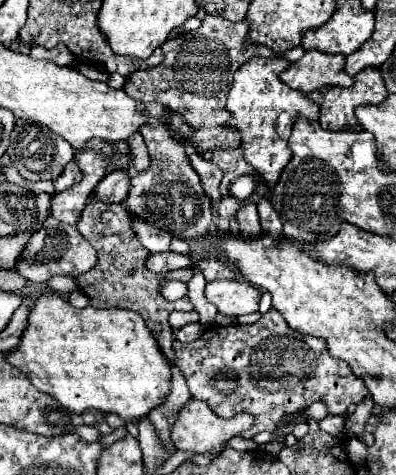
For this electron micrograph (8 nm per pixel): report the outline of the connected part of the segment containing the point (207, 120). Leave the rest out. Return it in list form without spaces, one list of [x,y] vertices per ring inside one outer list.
[[[206,16],[198,30],[184,32],[178,38],[166,40],[162,46],[164,62],[152,70],[138,70],[128,76],[124,92],[140,102],[160,102],[164,108],[172,108],[172,112],[180,114],[184,122],[194,128],[194,134],[188,136],[188,144],[192,144],[198,152],[208,152],[214,148],[238,148],[240,132],[232,132],[222,124],[230,118],[225,110],[226,97],[234,72],[246,64],[254,56],[272,58],[274,52],[266,46],[244,46],[244,38],[248,34],[248,24],[228,22],[220,16]]]

